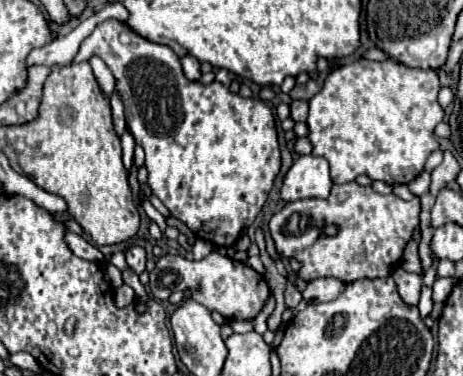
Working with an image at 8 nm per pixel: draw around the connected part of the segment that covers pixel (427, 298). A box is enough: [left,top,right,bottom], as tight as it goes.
[419,287,433,319]

